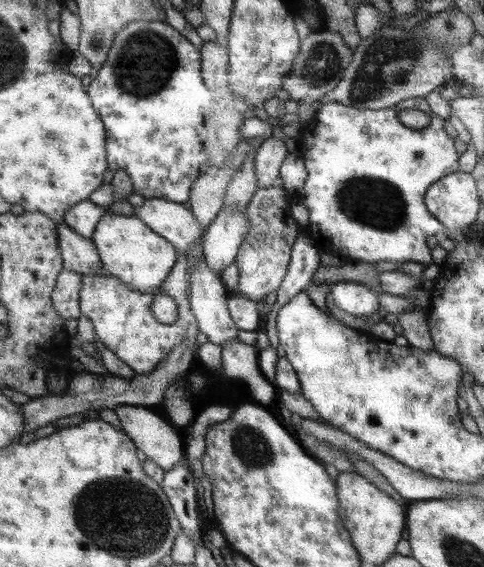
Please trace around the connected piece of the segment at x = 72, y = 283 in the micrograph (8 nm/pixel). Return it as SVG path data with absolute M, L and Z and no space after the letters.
M63 269L57 279L55 289L52 291L52 306L65 323L68 319L79 319L79 288L81 274L70 269Z

